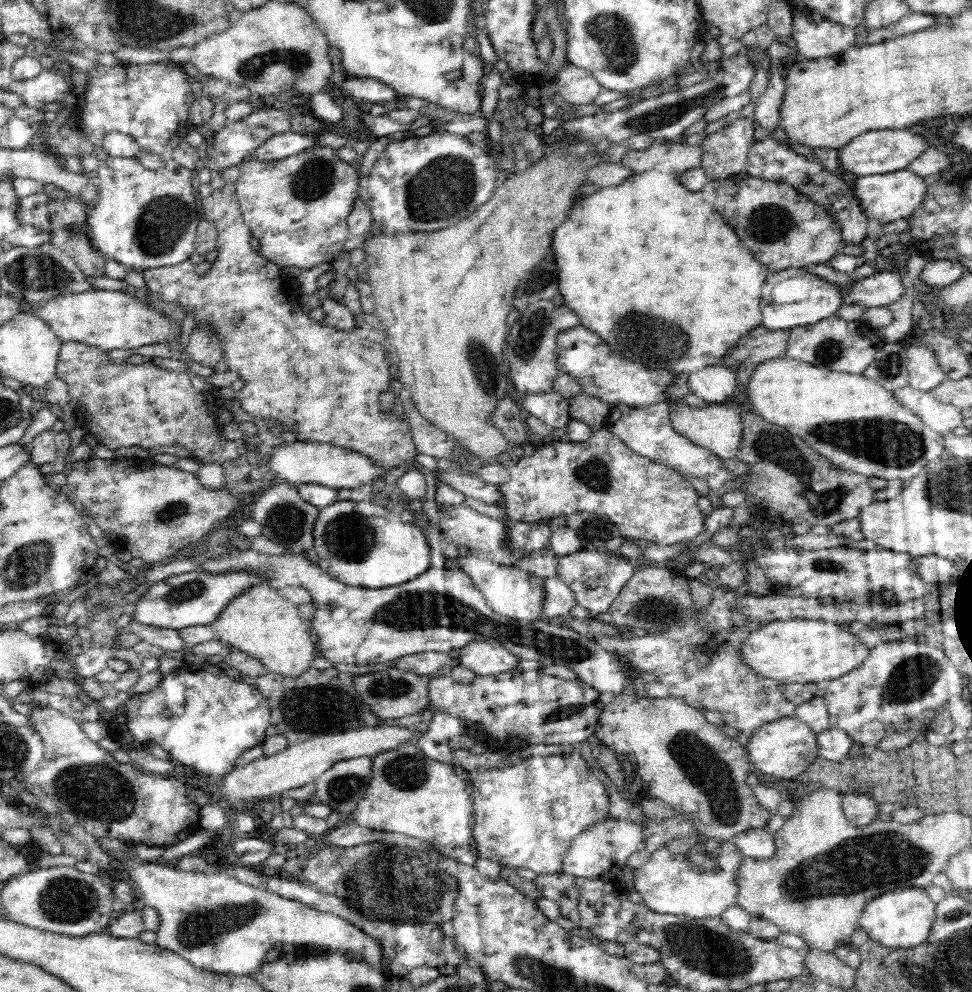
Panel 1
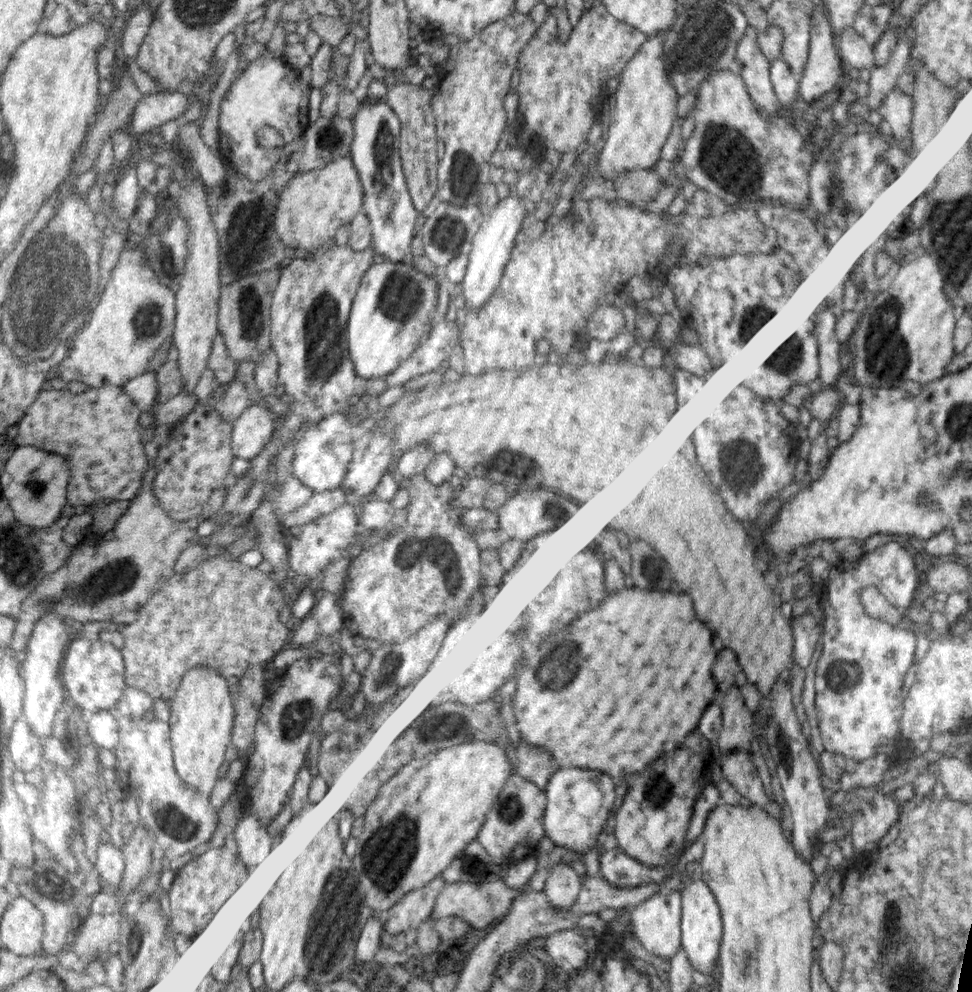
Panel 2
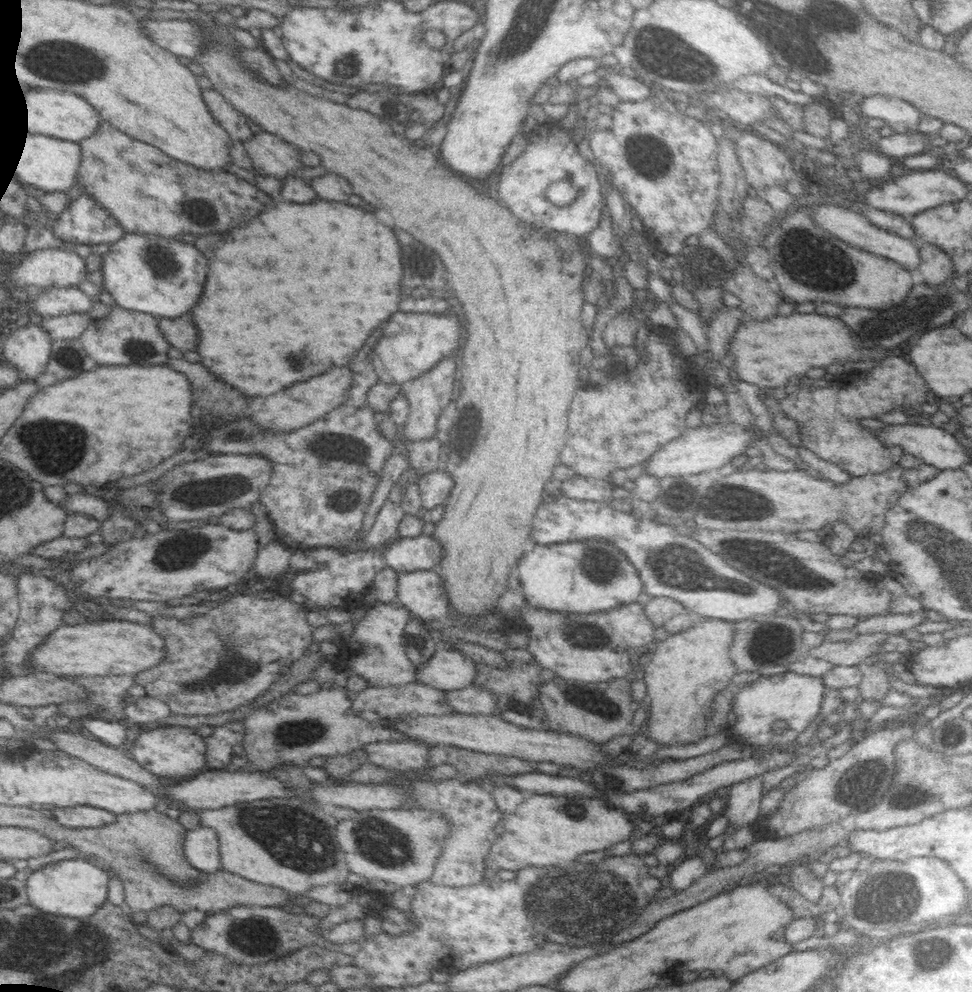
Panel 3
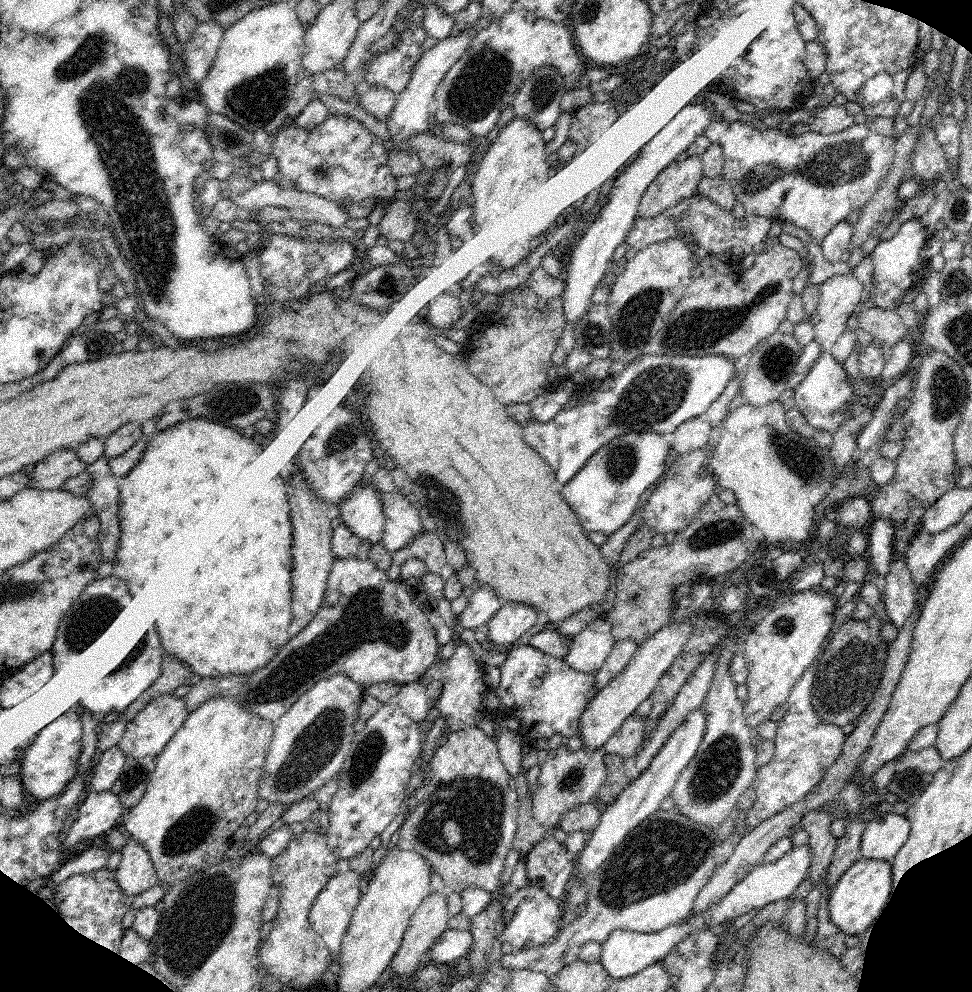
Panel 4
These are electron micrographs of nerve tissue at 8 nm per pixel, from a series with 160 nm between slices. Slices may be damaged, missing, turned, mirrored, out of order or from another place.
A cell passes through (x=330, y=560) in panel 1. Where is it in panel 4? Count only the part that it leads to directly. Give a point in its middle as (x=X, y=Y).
(x=604, y=495)

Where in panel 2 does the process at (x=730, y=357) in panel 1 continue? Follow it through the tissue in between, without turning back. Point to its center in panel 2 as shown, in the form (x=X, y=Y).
(x=535, y=764)

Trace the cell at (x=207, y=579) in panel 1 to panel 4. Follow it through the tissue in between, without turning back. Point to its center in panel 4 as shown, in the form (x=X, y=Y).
(x=657, y=394)

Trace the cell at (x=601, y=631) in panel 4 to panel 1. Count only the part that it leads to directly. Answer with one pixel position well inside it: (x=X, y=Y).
(x=484, y=659)

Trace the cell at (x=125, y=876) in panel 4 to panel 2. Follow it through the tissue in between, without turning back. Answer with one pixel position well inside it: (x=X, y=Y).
(x=407, y=915)

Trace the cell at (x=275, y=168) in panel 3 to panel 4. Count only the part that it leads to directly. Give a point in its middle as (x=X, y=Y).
(x=52, y=472)

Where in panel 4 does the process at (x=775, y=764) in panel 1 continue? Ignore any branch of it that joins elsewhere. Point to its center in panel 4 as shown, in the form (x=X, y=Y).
(x=531, y=918)

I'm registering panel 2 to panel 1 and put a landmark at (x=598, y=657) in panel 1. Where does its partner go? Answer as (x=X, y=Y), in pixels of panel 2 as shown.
(x=233, y=513)

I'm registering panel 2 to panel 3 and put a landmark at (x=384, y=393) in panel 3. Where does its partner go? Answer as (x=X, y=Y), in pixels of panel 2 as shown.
(x=510, y=562)

